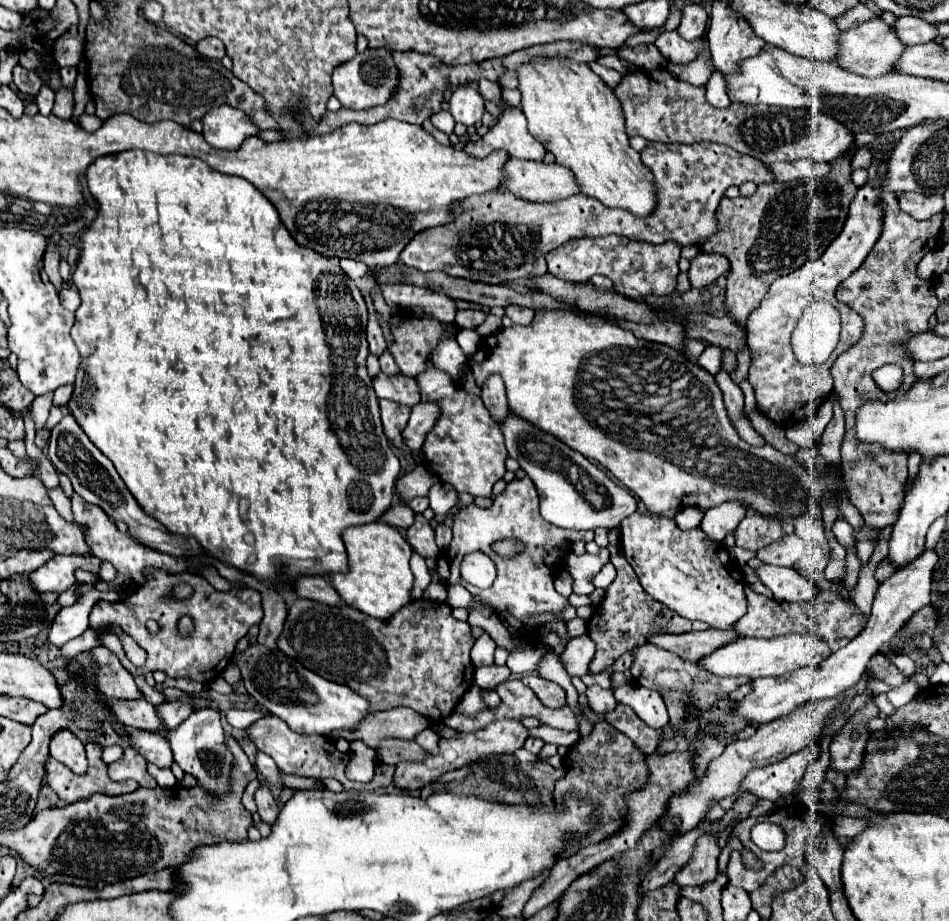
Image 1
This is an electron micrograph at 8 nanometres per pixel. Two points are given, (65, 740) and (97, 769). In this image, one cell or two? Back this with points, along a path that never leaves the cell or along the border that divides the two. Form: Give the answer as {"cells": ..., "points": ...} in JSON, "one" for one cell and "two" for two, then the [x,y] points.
{"cells":"two","points":[[49,756],[54,757],[54,759],[69,767],[75,774],[83,775],[88,770],[86,745]]}

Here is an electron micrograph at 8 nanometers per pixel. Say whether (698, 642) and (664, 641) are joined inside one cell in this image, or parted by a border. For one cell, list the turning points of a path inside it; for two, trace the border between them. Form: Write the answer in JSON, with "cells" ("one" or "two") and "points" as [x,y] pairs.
{"cells":"one","points":[[681,639]]}

